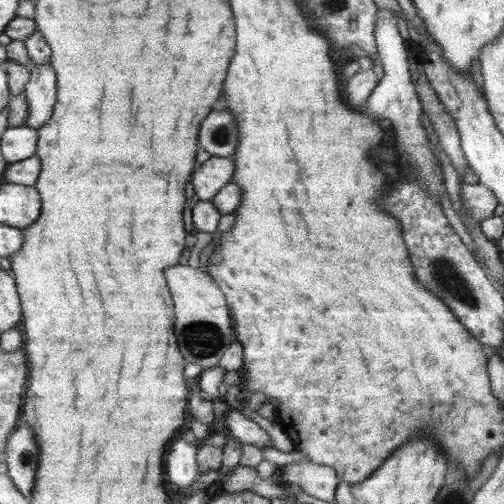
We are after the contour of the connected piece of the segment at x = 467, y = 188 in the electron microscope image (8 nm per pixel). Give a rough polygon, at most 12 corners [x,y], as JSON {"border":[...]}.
{"border":[[462,184],[460,197],[478,221],[494,217],[499,205],[492,190]]}

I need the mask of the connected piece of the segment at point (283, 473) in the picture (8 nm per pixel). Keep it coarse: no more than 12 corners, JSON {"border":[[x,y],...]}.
{"border":[[310,461],[279,466],[279,484],[297,484],[318,500],[335,502],[334,468]]}

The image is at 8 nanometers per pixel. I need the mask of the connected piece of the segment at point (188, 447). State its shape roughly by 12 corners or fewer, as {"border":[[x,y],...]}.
{"border":[[180,436],[168,452],[168,474],[180,488],[200,476],[197,443]]}

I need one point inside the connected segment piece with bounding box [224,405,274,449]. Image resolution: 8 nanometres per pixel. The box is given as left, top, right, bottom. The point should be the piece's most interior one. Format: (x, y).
(249, 432)

